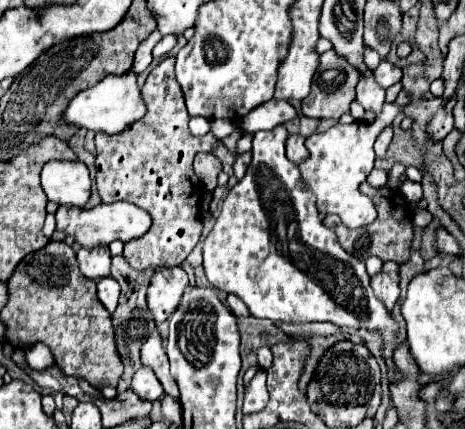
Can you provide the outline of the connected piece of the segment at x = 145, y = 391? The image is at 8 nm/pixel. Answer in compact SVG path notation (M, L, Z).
M139 368L131 380L131 390L143 398L143 400L149 400L149 402L155 402L161 394L163 394L163 388L157 380L157 376L149 370L149 368Z

